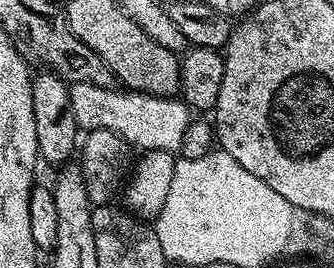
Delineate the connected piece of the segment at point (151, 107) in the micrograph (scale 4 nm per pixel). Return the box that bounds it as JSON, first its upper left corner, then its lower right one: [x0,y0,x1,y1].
[70,81,192,153]

